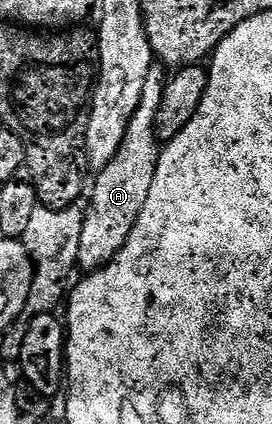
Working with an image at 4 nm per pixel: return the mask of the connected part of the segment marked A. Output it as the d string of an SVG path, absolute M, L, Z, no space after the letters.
M155 65L148 69L144 93L140 97L136 113L132 113L128 133L124 135L124 141L116 157L97 174L99 177L94 183L90 204L85 204L84 207L84 229L80 233L78 267L84 269L83 272L99 271L117 260L120 249L124 249L144 209L144 201L148 201L148 193L152 193L152 181L156 177L160 154L158 114L167 82L167 72L161 66Z

